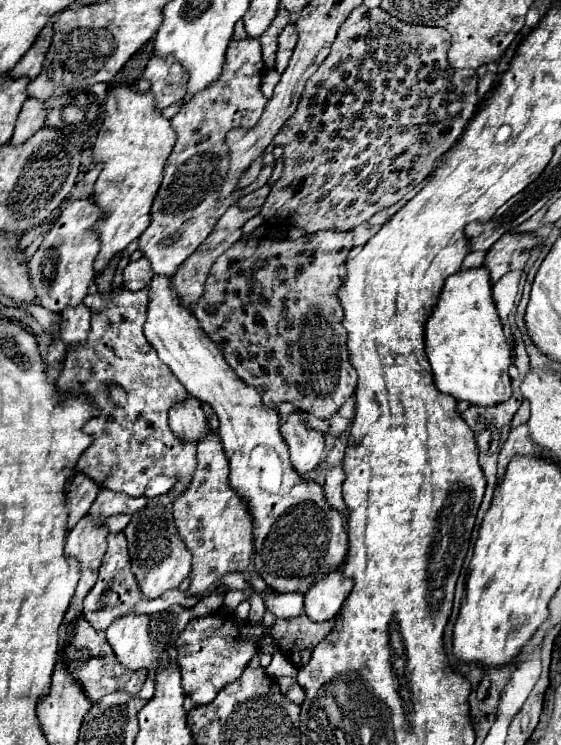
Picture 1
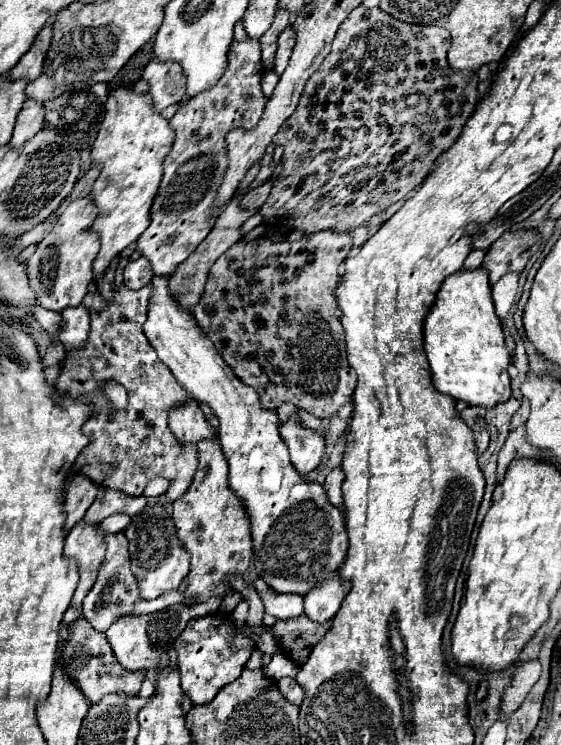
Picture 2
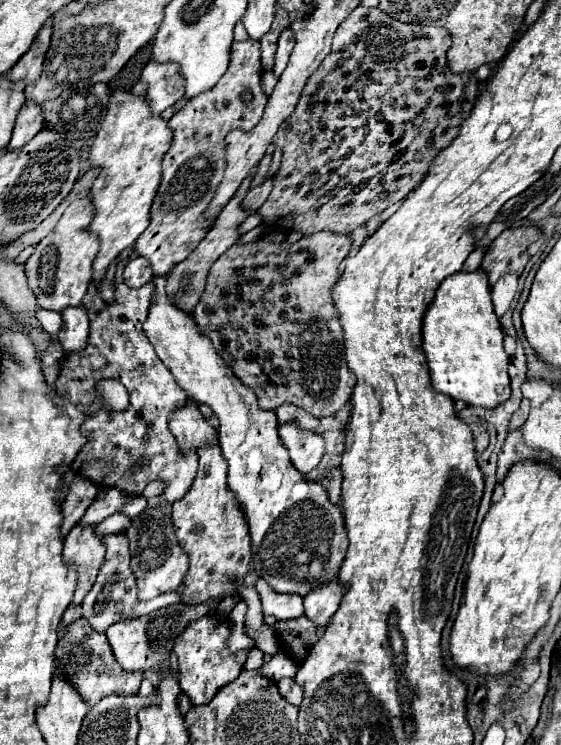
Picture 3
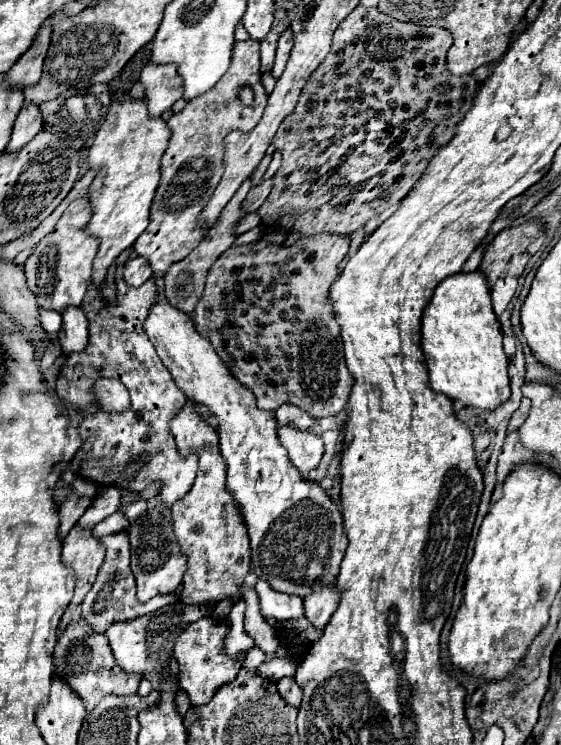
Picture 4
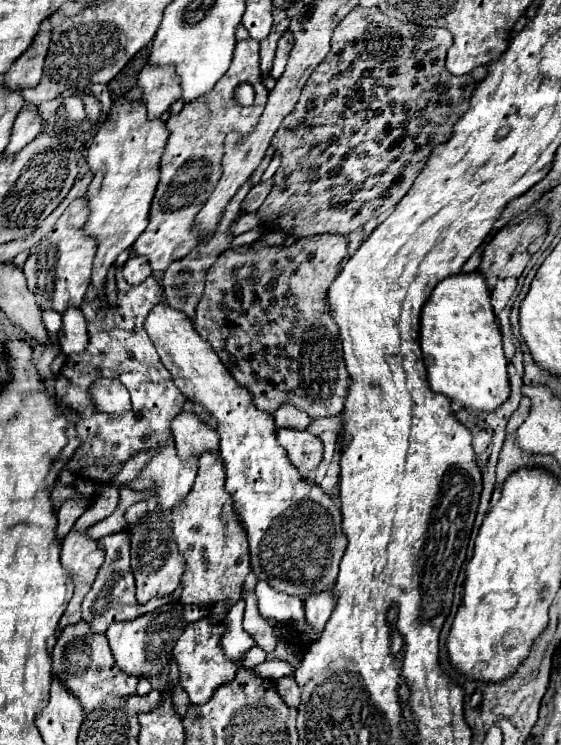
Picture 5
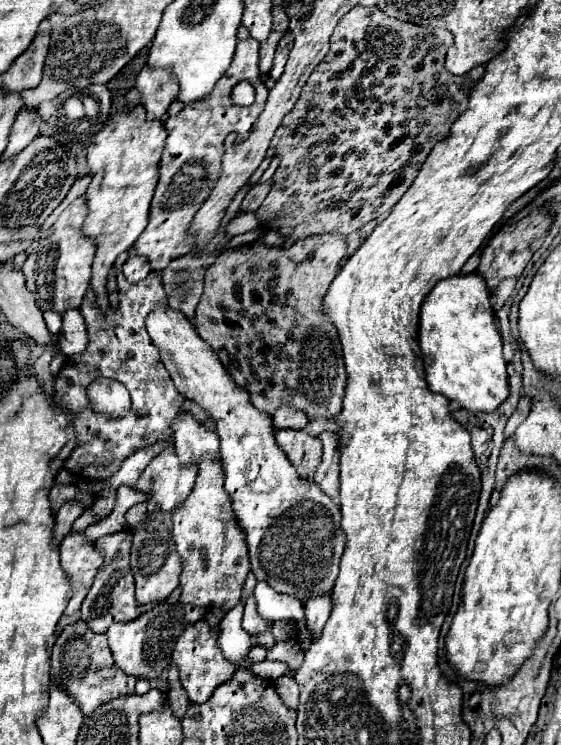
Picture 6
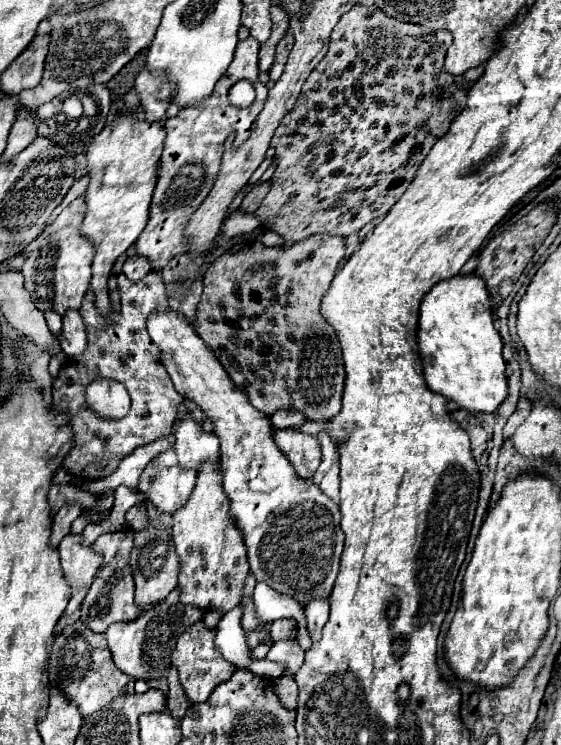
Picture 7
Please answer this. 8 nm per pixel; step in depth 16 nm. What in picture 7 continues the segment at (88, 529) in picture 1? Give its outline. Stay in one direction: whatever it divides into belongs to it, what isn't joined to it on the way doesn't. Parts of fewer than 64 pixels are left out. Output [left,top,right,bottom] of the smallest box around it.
[54,534,100,634]

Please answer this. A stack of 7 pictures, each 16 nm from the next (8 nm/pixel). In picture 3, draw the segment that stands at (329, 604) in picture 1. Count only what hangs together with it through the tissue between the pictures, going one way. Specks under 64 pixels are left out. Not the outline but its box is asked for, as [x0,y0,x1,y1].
[304,580,340,628]

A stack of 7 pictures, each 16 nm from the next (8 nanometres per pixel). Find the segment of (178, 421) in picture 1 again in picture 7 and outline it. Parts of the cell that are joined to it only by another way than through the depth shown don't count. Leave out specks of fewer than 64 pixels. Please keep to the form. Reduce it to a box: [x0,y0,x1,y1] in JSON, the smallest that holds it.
[174,416,218,470]

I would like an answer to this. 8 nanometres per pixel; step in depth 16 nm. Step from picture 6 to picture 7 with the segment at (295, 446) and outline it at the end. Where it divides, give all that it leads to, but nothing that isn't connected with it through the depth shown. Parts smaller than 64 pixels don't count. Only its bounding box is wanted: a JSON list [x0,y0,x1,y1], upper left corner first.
[274,428,320,480]

